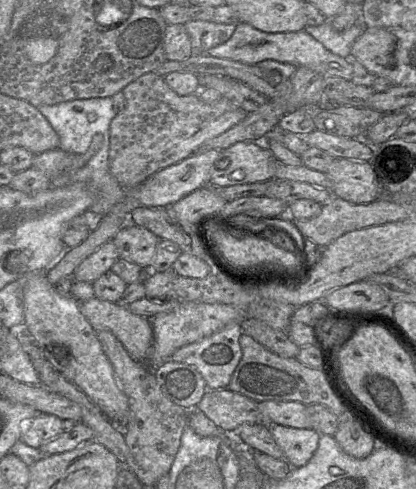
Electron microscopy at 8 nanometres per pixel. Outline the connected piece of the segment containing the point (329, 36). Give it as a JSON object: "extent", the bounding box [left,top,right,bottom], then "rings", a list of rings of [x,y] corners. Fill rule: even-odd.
{"extent":[304,18,365,58],"rings":[[[327,18],[323,24],[306,26],[304,30],[333,54],[351,58],[352,45],[365,27],[362,23],[357,23],[344,31],[337,31],[331,25],[331,21],[331,19]]]}

